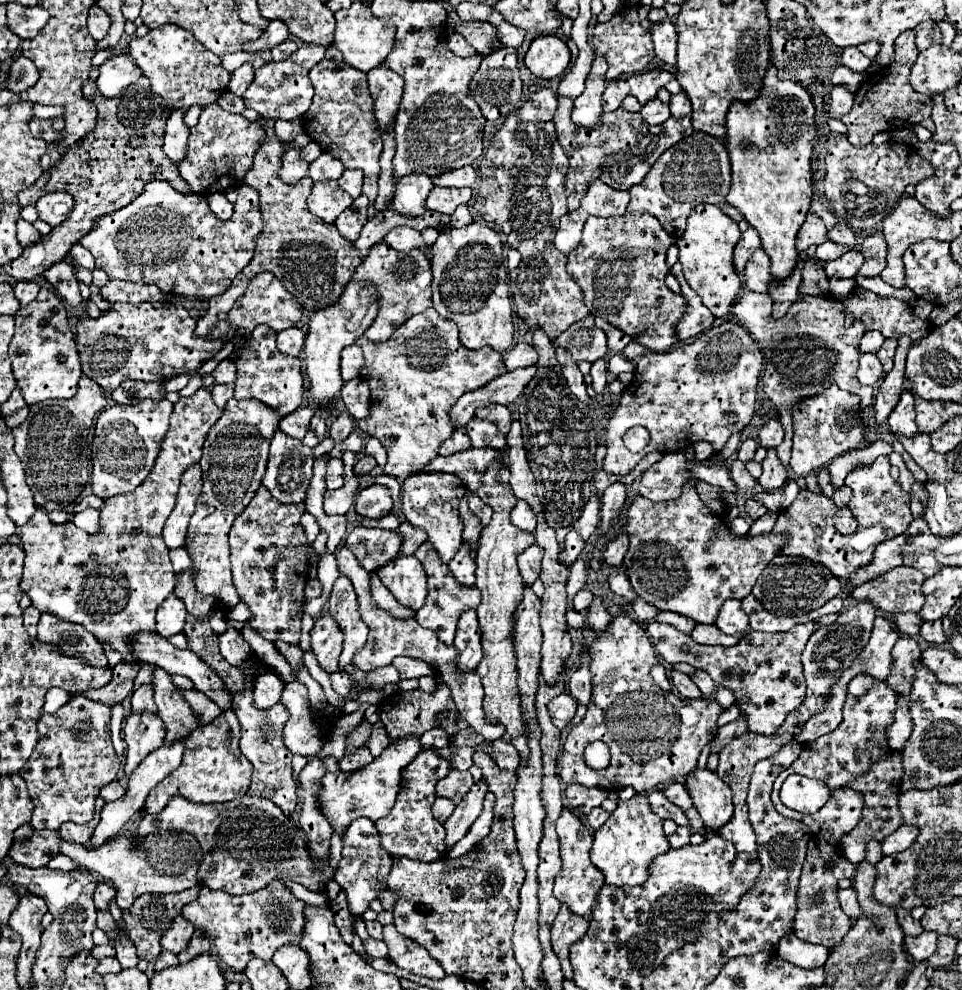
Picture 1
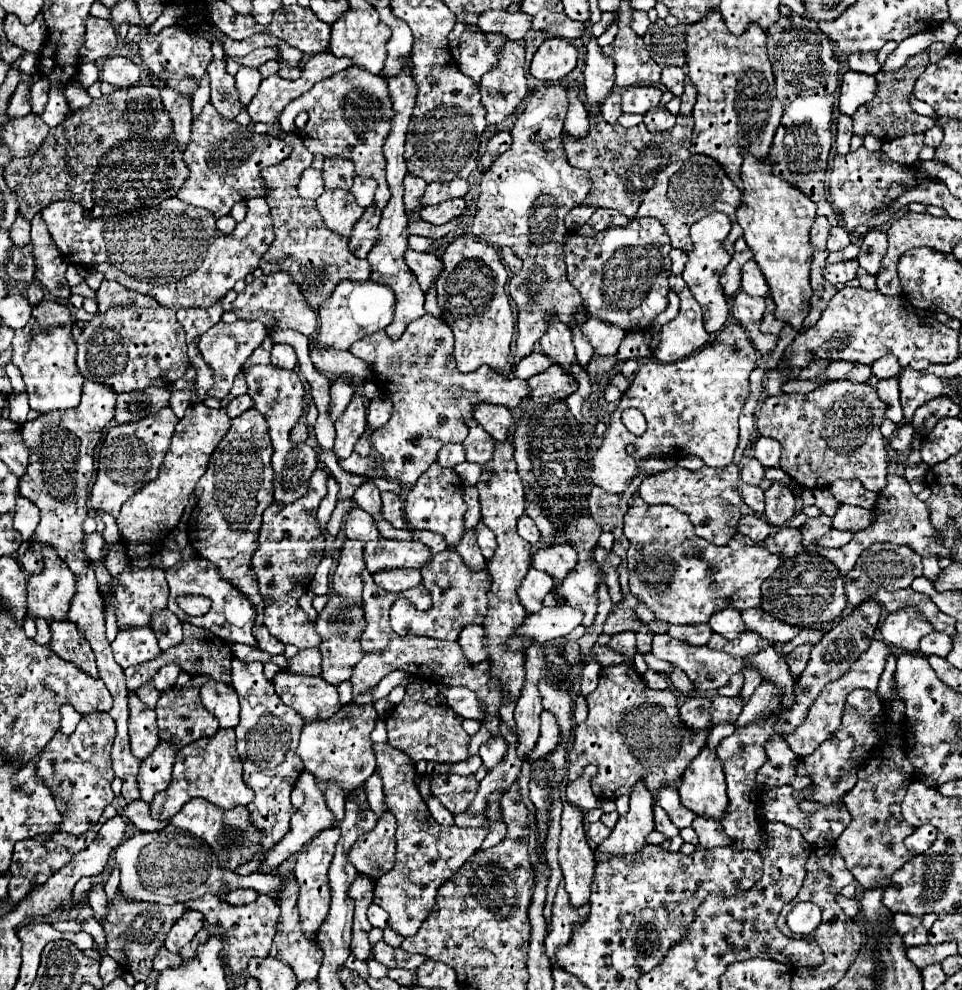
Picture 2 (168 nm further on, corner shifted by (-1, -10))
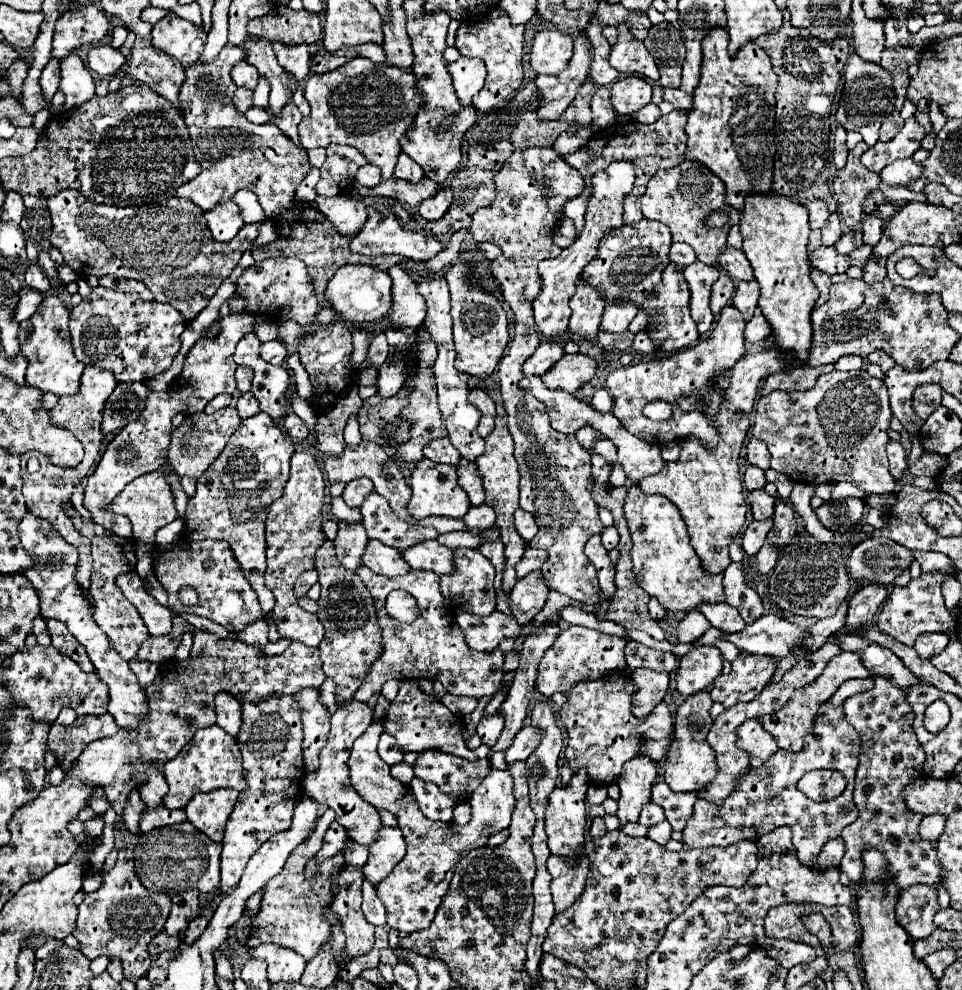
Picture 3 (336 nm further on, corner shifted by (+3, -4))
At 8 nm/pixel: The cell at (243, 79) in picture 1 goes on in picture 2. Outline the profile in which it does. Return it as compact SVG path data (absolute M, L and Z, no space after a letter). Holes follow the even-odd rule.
M239 68L237 76L237 92L239 92L239 100L243 104L249 104L251 98L255 96L255 92L259 90L259 84L261 84L261 74L257 68Z

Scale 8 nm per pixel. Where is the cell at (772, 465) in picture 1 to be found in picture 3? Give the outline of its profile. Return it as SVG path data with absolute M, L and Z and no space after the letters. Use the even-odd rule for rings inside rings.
M775 496L775 514L773 514L773 528L767 534L767 540L773 544L791 544L793 536L797 534L797 522L793 508L779 496Z

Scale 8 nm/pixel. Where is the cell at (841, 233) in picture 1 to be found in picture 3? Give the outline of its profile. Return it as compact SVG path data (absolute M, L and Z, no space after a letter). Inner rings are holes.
M831 214L829 220L825 222L825 226L821 228L821 232L823 232L823 244L825 244L825 246L833 246L833 244L841 238L841 234L843 234L839 216L837 216L837 214Z

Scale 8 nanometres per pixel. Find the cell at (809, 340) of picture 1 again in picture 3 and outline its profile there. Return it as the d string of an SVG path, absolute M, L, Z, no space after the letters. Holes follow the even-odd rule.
M739 282L733 294L733 306L741 312L743 320L749 322L753 316L753 310L757 308L757 300L759 300L759 284L753 282Z

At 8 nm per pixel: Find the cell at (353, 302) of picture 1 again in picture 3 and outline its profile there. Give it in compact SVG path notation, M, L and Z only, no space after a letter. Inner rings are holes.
M343 266L335 272L335 276L329 280L325 290L325 300L331 304L331 308L337 312L337 318L345 324L363 324L363 322L377 322L385 318L391 310L391 276L387 272L381 272L373 266Z

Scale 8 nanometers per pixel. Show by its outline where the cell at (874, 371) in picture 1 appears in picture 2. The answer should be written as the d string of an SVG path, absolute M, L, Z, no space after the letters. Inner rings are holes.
M855 364L847 374L847 380L851 382L869 382L869 378L871 378L871 366L867 364Z

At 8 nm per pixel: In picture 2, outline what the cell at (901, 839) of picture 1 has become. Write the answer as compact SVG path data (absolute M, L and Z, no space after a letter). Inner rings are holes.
M925 824L925 826L919 826L911 836L905 838L905 846L907 846L909 850L917 852L917 854L923 854L925 850L931 848L931 844L935 842L935 838L937 838L935 826Z

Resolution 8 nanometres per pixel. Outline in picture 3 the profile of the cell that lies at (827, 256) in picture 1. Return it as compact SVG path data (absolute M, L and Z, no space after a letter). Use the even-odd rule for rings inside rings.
M847 232L847 234L843 234L841 236L841 240L835 244L835 250L839 252L839 254L851 254L855 248L859 248L863 244L863 240L861 240L861 232L859 232L859 236L855 234L855 232Z

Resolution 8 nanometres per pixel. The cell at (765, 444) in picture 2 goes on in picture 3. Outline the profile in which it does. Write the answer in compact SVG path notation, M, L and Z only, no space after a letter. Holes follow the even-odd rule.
M751 438L749 444L747 444L747 460L755 466L759 466L761 470L767 470L769 468L769 460L771 460L771 454L765 446L763 440L757 440L757 438Z

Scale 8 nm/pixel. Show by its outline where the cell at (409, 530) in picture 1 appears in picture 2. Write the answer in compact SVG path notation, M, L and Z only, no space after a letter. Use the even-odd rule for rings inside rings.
M415 532L415 538L419 538L423 544L427 544L433 554L443 552L447 548L445 538L441 538L439 534L433 534L433 532Z

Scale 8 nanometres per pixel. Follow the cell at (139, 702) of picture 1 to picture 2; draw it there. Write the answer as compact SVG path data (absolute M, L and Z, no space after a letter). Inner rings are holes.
M145 682L139 690L137 690L137 696L141 698L141 702L143 704L147 704L149 708L155 708L155 702L159 700L159 696L161 696L161 692L153 686L153 684L149 684L149 682Z

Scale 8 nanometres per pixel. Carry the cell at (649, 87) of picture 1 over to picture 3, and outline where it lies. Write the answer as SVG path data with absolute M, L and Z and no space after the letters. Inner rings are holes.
M625 76L611 86L611 102L619 114L633 114L651 102L651 84L639 76Z

